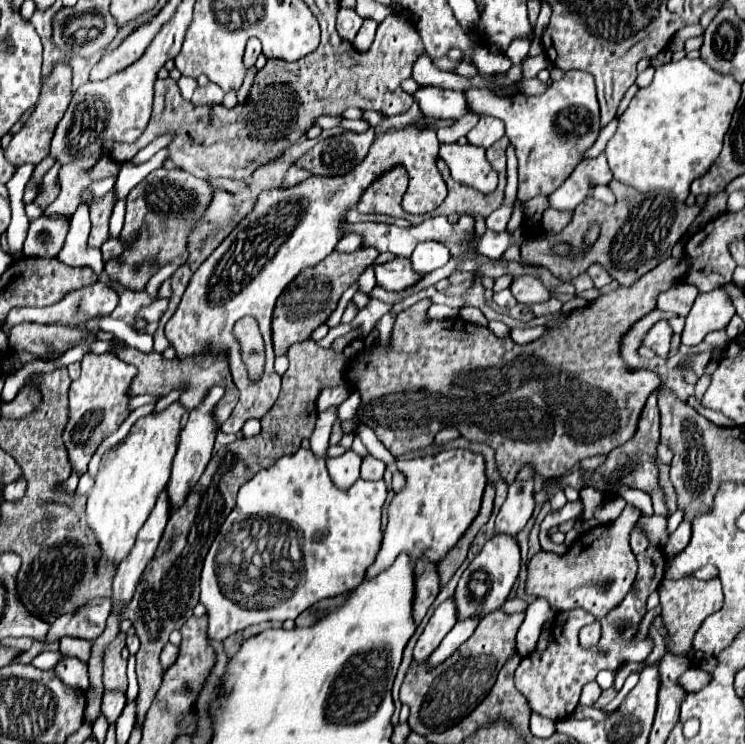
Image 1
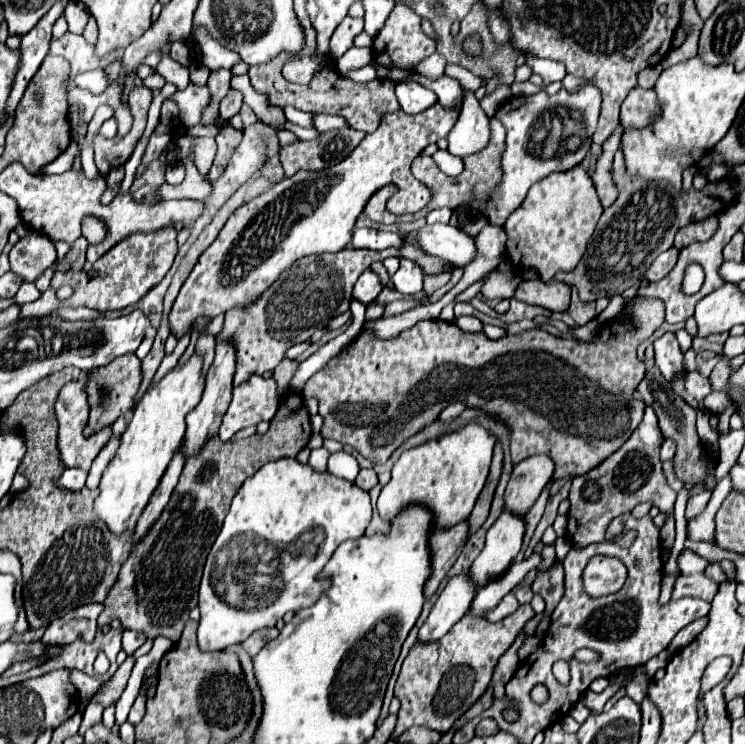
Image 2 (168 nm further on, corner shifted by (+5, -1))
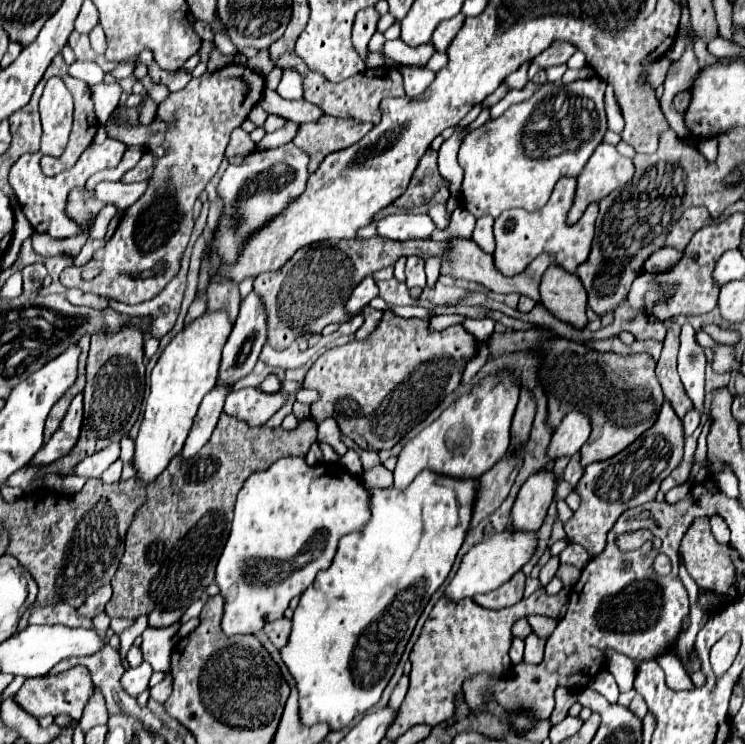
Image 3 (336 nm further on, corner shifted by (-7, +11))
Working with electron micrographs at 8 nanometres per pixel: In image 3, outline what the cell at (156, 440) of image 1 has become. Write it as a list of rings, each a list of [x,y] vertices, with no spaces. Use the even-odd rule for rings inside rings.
[[[206,312],[190,326],[184,326],[184,330],[176,334],[176,338],[172,338],[172,342],[158,358],[152,370],[150,396],[132,456],[136,480],[142,486],[154,482],[156,476],[160,476],[168,468],[170,460],[180,454],[202,398],[216,384],[222,346],[226,344],[230,330],[232,322],[228,320],[226,312]]]

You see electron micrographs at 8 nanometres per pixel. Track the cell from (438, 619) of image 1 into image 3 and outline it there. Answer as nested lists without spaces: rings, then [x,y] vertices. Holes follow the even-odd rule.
[[[504,530],[488,540],[482,540],[462,558],[456,576],[450,580],[444,592],[446,598],[452,602],[460,602],[462,598],[472,598],[472,596],[496,590],[500,584],[508,582],[530,560],[530,556],[534,554],[534,548],[536,548],[536,534],[528,534],[528,532]]]

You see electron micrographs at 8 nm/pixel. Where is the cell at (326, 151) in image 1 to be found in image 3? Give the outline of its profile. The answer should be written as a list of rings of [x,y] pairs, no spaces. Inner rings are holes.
[[[324,116],[318,122],[298,124],[298,132],[292,142],[310,156],[308,170],[314,172],[320,160],[324,160],[324,156],[356,144],[370,132],[370,128],[372,124],[358,122],[352,118]]]

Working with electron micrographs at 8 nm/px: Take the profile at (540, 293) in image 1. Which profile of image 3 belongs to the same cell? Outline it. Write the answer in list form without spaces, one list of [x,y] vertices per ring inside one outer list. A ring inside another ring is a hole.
[[[552,266],[544,272],[542,282],[540,282],[540,298],[542,304],[560,320],[566,320],[570,324],[574,324],[576,328],[584,328],[586,326],[586,290],[580,284],[580,278],[568,270],[564,270],[562,266]]]

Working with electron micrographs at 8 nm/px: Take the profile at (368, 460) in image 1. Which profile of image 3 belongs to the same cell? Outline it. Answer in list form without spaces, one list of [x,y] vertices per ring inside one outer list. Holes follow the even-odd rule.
[[[382,464],[364,472],[364,480],[372,488],[390,488],[392,486],[392,472],[386,470]]]

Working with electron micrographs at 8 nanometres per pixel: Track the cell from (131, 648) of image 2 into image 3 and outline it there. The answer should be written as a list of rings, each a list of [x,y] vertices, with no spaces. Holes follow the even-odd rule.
[[[150,612],[148,614],[148,626],[150,628],[168,628],[172,626],[182,612]]]

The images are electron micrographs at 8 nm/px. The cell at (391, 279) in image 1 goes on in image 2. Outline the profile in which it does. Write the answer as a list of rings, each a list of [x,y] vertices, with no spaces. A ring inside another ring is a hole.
[[[366,270],[366,272],[358,278],[358,282],[354,284],[352,298],[368,306],[370,302],[374,302],[374,300],[376,300],[378,292],[382,292],[382,286],[380,286],[378,276],[376,276],[372,270]]]

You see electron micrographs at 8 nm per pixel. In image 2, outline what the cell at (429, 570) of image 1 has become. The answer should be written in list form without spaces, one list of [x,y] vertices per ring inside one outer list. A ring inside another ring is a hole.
[[[462,520],[460,524],[452,526],[452,528],[440,528],[430,536],[430,550],[432,550],[432,576],[426,582],[424,594],[426,598],[430,598],[442,578],[448,574],[448,570],[452,568],[452,564],[456,562],[456,558],[460,556],[466,540],[468,540],[468,522]]]

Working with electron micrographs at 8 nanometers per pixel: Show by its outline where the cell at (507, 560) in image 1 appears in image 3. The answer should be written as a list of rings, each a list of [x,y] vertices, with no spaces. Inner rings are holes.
[[[540,470],[532,474],[518,492],[518,498],[510,512],[510,526],[516,532],[540,530],[546,510],[556,492],[556,478],[552,472]]]

